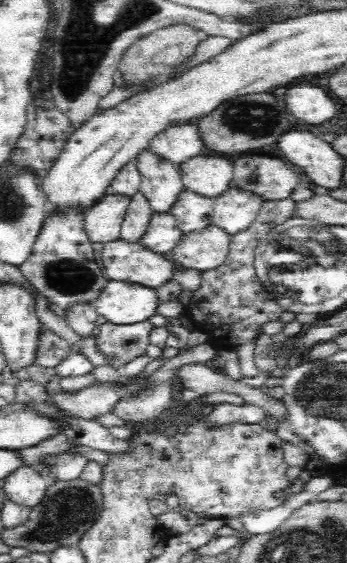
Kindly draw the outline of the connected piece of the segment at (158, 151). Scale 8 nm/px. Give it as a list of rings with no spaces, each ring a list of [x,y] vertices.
[[[195,124],[172,126],[154,136],[147,151],[158,159],[166,160],[179,167],[187,160],[202,154],[204,143]]]

